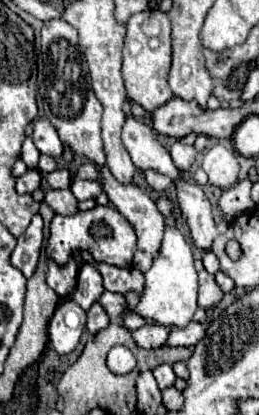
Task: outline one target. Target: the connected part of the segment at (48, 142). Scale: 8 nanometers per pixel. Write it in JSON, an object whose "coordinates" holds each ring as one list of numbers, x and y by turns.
{"coordinates":[[46,117,38,119,34,123,32,141,34,141,34,145,40,153,46,153,50,157,60,157,62,155,62,141,60,141,56,129,50,125,50,121,46,121]]}

